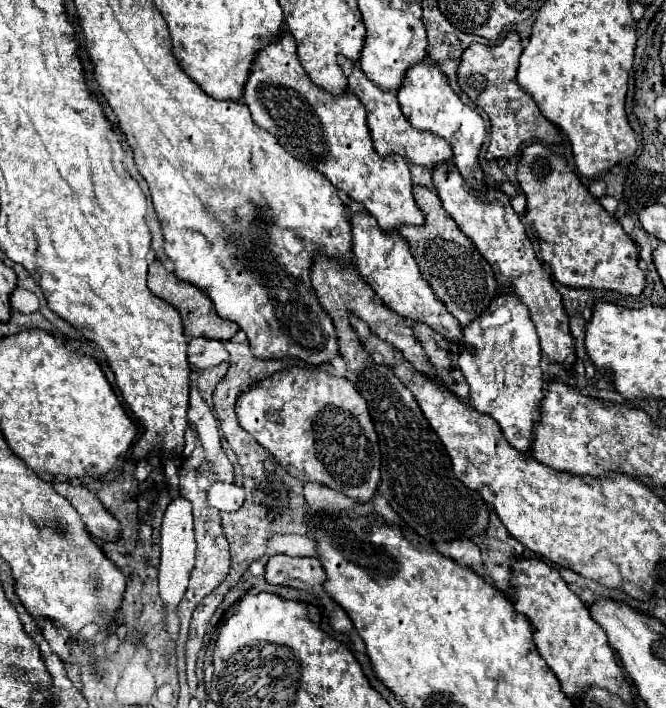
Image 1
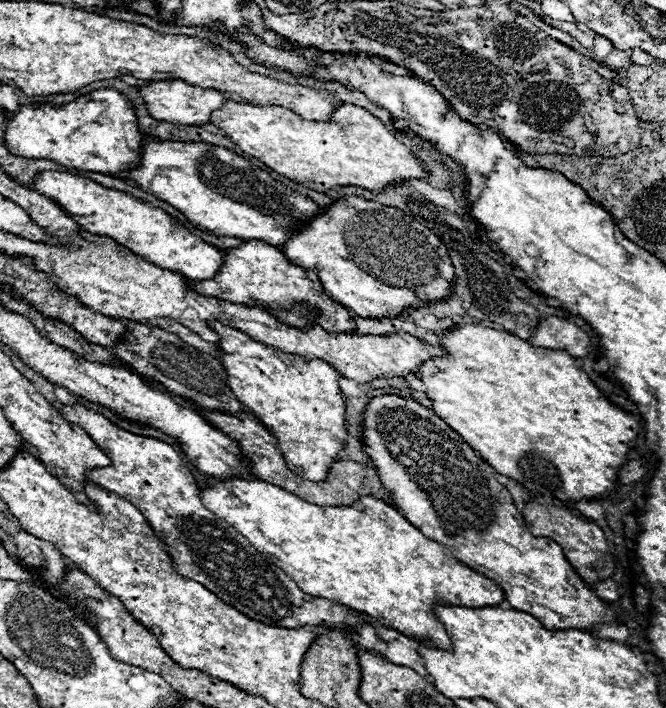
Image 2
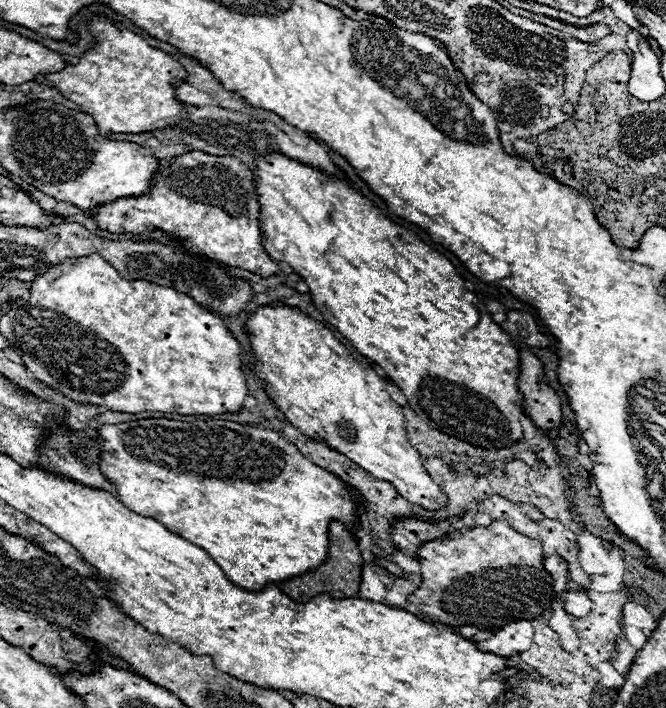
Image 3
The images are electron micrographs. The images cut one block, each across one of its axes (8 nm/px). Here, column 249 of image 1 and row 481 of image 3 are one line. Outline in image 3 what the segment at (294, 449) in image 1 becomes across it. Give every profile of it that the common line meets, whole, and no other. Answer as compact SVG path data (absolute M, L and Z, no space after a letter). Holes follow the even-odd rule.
M258 306L248 316L246 324L248 342L252 346L252 370L256 372L260 384L274 400L274 404L284 412L284 416L296 424L310 438L320 438L328 442L332 448L350 456L358 466L362 466L370 476L378 480L386 480L396 490L422 508L442 508L446 506L446 496L440 486L434 484L430 474L426 472L420 454L408 444L404 432L404 414L400 404L396 404L388 390L386 382L370 368L356 362L344 344L338 342L332 330L322 326L318 320L308 316L296 306Z

